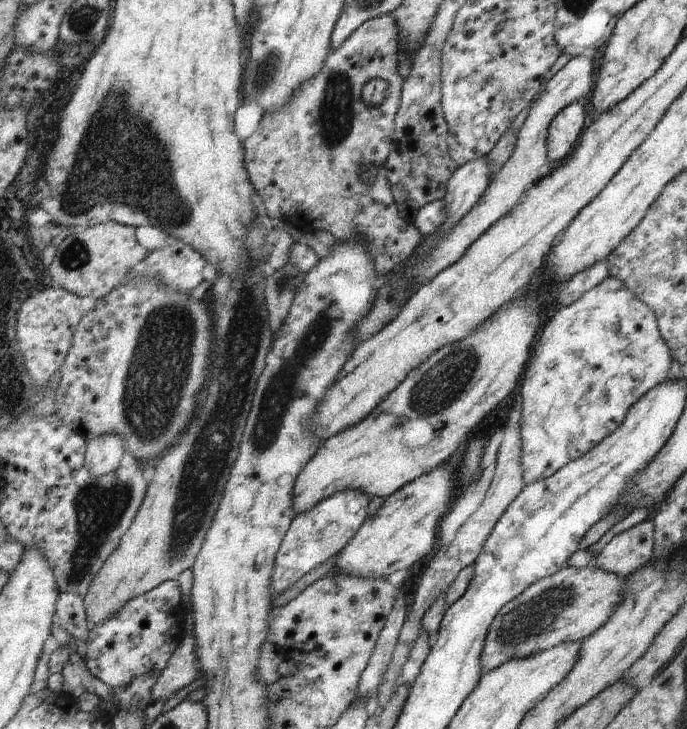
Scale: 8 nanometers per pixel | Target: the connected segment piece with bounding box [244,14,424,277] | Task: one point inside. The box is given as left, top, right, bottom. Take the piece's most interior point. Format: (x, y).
(311, 155)

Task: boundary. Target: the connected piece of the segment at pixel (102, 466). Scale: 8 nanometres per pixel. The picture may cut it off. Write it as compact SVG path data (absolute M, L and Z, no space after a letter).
M104 434L88 441L86 452L86 467L93 476L100 477L115 472L121 467L125 454L126 440L123 436Z

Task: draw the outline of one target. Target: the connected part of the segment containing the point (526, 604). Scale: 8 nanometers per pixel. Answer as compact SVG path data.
M592 562L583 568L567 566L555 576L537 580L493 620L482 656L483 671L495 670L509 660L527 658L565 642L585 640L609 622L628 594L628 578L605 572Z

